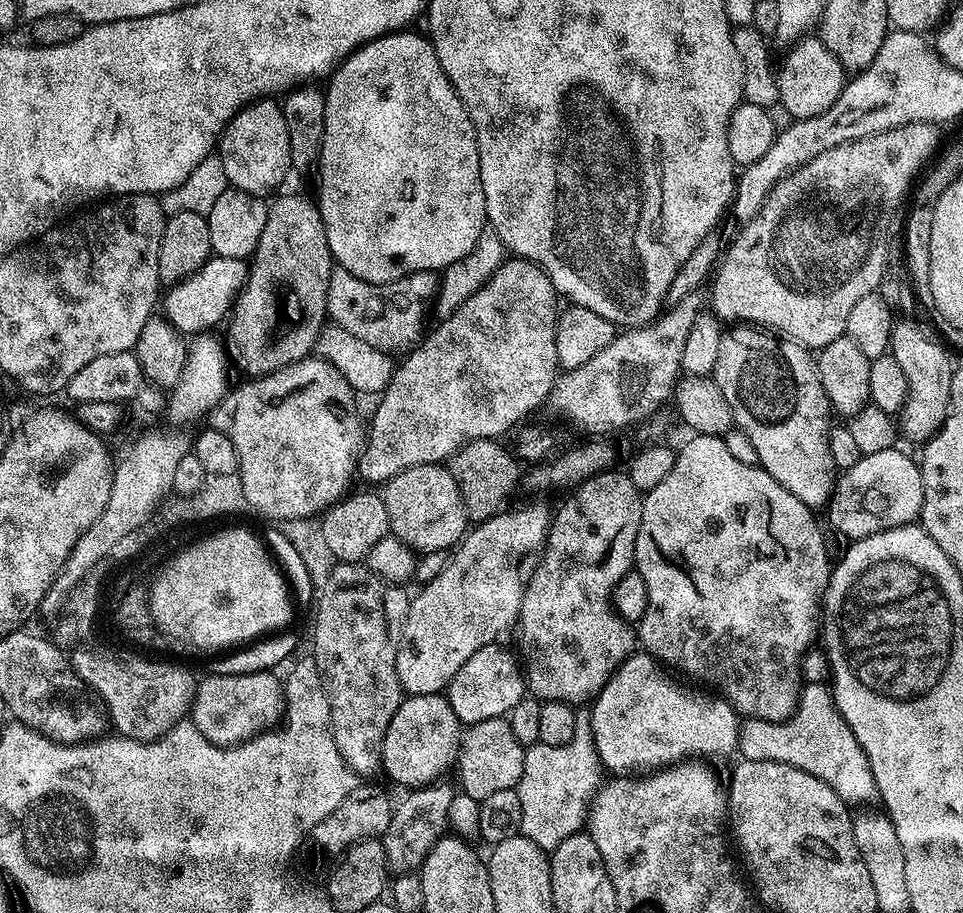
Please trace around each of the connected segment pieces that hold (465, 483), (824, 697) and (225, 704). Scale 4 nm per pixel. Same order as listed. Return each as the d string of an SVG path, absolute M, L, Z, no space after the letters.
M495 439L469 440L452 455L450 467L462 490L464 505L468 507L469 521L489 520L509 507L508 499L515 494L520 480L522 484L522 464L509 449L508 452Z
M827 683L804 684L796 710L787 720L745 719L740 727L738 750L745 760L773 760L806 770L806 774L814 774L814 778L826 782L849 805L864 806L877 799L870 762L837 711Z
M271 671L250 673L249 676L206 676L196 685L190 719L211 744L238 744L242 738L259 734L275 725L284 711L284 685L279 679L275 680Z

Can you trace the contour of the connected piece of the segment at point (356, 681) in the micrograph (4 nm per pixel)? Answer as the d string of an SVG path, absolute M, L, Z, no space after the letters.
M336 562L333 566L333 572L330 574L326 588L318 595L318 603L316 608L316 625L312 628L312 652L311 655L316 661L320 676L324 680L324 693L328 695L330 702L330 718L332 719L332 737L338 746L338 750L342 754L342 758L348 766L355 770L357 777L372 778L375 772L381 771L382 765L380 755L382 754L382 742L386 734L386 726L390 726L390 718L394 718L394 714L398 710L402 699L402 689L400 679L398 678L398 666L396 665L396 655L400 649L400 639L404 633L404 623L408 617L408 605L410 603L409 593L404 593L405 589L399 584L392 584L388 580L383 580L378 574L374 574L368 569L367 563L358 564L342 564Z

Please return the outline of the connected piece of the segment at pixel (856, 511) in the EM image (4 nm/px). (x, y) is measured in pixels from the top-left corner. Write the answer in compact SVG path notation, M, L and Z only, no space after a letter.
M893 446L878 453L861 455L854 466L843 469L837 475L826 505L828 524L848 536L849 541L919 521L924 501L920 466L915 459L911 460L898 449Z

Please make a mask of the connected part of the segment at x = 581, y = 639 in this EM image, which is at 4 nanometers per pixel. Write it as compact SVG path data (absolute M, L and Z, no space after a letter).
M601 470L595 476L588 477L575 485L572 497L561 506L555 509L553 524L548 532L548 542L544 547L544 556L540 564L534 570L527 587L524 588L524 598L522 600L522 610L518 621L520 628L520 652L522 657L522 667L526 673L526 688L531 695L539 698L541 701L557 700L566 702L573 706L584 706L595 700L596 695L606 686L608 679L614 674L614 670L627 657L631 656L637 647L638 640L627 623L616 615L612 607L612 592L616 589L616 584L627 574L633 571L634 561L636 559L636 539L638 538L638 526L642 522L642 506L644 505L642 493L636 489L634 482L630 482L627 471L608 472Z

